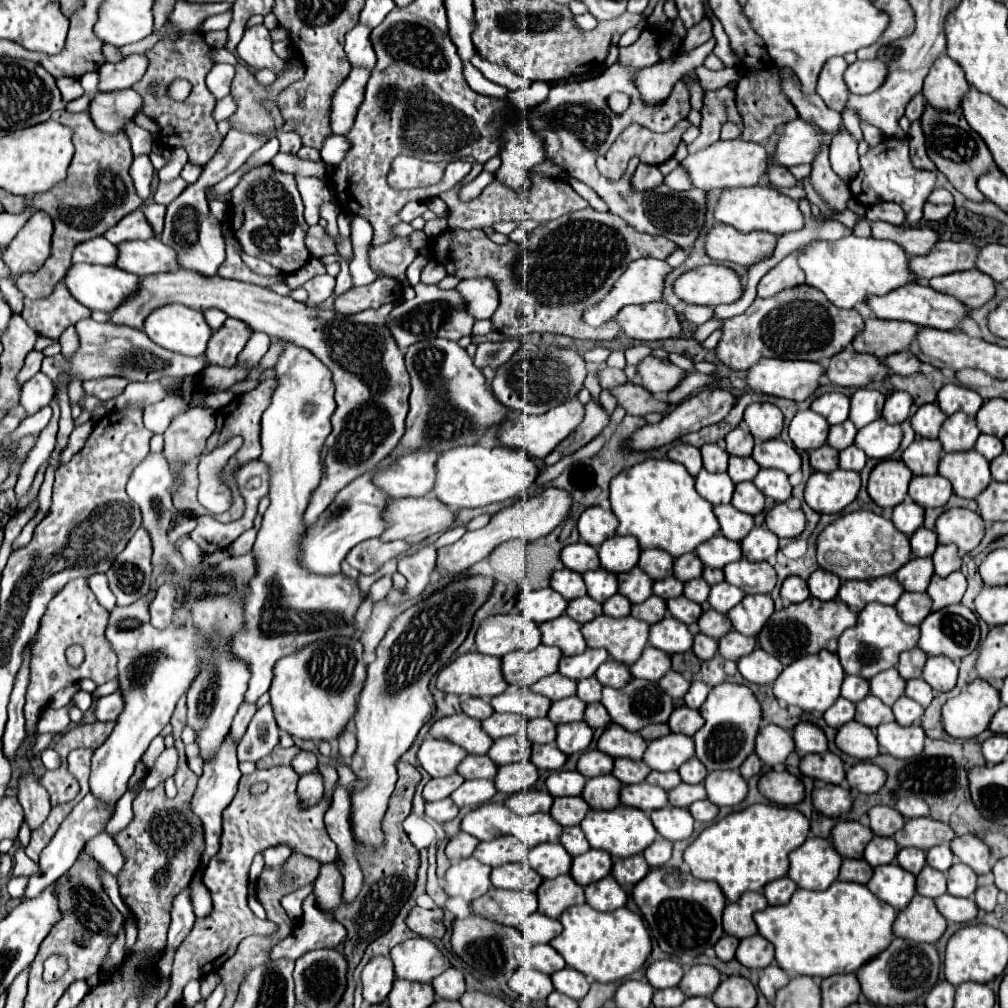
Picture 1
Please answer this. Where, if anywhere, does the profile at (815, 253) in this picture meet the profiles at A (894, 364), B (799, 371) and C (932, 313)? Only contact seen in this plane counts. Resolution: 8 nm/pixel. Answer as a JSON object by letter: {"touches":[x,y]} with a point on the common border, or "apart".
{"A":"apart","B":"apart","C":{"touches":[889,290]}}

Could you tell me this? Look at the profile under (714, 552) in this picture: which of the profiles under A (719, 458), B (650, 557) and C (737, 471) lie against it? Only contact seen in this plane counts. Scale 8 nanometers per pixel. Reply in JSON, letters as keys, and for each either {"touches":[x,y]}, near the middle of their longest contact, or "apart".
{"A":"apart","B":"apart","C":"apart"}

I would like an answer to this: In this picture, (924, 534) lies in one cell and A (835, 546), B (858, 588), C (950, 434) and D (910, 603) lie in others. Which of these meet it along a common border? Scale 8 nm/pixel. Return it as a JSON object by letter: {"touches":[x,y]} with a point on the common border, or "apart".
{"A":{"touches":[910,546]},"B":"apart","C":"apart","D":"apart"}

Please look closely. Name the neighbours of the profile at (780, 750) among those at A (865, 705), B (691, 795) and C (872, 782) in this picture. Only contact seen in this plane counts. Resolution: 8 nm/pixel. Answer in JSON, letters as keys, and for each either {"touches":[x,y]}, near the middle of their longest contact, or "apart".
{"A":"apart","B":"apart","C":"apart"}

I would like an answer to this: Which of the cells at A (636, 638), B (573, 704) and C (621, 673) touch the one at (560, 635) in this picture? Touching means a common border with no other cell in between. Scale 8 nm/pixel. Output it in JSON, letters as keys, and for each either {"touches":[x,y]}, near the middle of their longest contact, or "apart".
{"A":{"touches":[583,637]},"B":"apart","C":"apart"}

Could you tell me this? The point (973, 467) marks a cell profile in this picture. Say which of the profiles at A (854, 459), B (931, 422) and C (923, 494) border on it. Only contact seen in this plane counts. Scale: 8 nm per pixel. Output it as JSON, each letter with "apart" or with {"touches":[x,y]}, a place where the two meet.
{"A":"apart","B":"apart","C":{"touches":[948,480]}}

